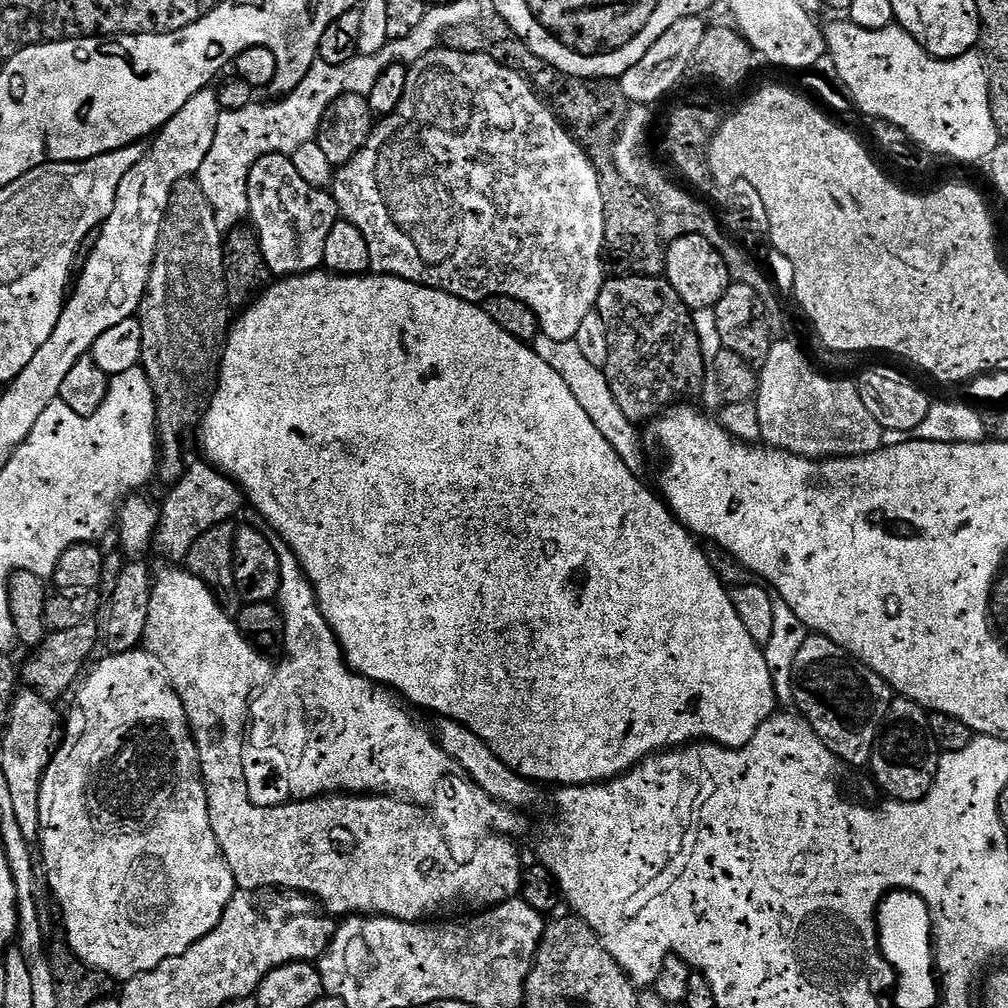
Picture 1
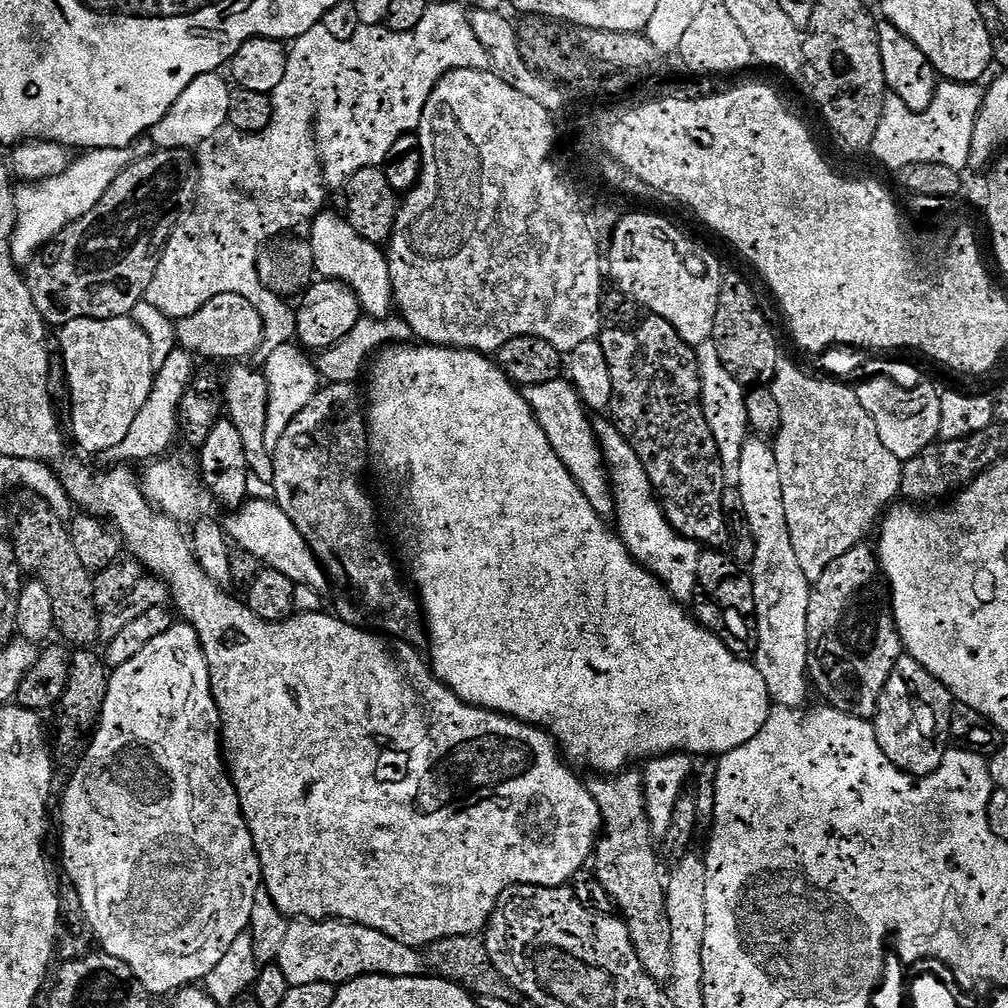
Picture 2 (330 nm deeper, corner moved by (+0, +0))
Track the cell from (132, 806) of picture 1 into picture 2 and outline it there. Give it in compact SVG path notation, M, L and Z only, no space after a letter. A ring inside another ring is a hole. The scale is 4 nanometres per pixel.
M173 623L172 628L166 630L166 634L154 638L154 642L145 646L135 658L130 658L126 666L118 666L109 675L106 702L100 711L100 723L72 770L72 777L64 788L64 801L60 804L60 856L64 859L67 883L78 890L82 910L99 947L106 954L126 962L126 966L134 970L138 982L142 982L148 993L156 998L166 995L167 992L175 994L182 988L203 981L204 977L210 974L210 970L218 966L226 950L230 950L234 938L249 931L255 894L262 885L262 877L254 838L240 809L240 799L232 784L232 778L226 771L226 761L222 755L220 715L210 686L206 654L202 650L198 634L189 624Z

